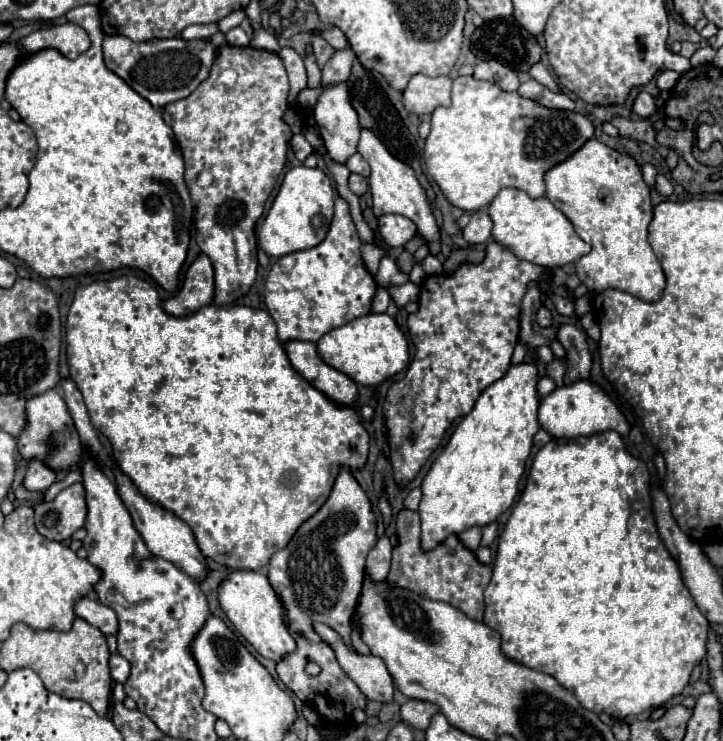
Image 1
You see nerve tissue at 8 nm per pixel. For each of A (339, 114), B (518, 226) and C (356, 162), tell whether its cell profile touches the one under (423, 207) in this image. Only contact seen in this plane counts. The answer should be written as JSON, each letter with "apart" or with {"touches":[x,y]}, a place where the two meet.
{"A":{"touches":[358,140]},"B":"apart","C":{"touches":[366,161]}}

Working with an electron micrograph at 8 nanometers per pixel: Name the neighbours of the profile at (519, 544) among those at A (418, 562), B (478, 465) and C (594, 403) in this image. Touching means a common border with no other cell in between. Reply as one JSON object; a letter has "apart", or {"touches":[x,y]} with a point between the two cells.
{"A":{"touches":[483,593]},"B":{"touches":[515,501]},"C":{"touches":[592,434]}}

